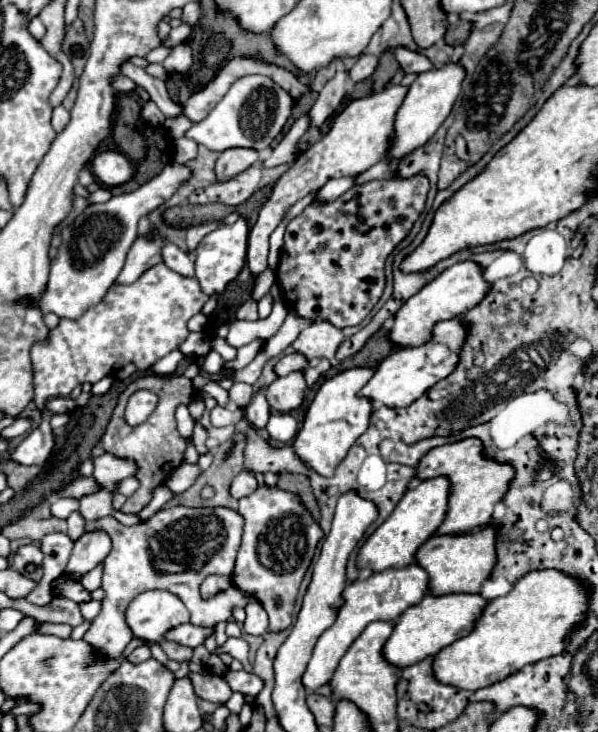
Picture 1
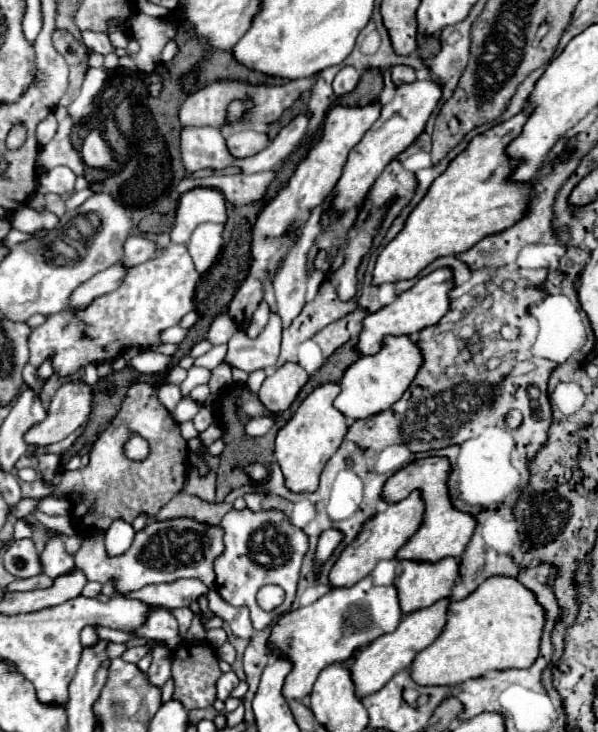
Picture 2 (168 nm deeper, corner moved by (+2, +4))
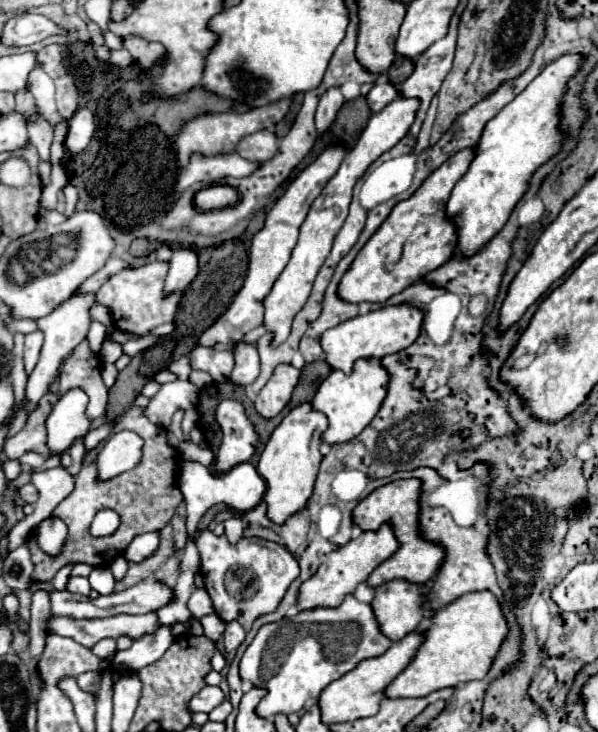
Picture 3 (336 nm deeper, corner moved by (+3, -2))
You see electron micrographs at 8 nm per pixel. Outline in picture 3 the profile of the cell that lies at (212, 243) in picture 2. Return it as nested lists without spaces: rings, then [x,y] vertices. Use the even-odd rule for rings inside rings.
[[[176,247],[166,277],[166,293],[184,291],[198,275],[198,253],[192,247]]]

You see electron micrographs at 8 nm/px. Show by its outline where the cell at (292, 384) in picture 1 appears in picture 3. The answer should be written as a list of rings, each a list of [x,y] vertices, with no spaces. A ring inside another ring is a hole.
[[[278,365],[268,385],[258,393],[254,405],[262,417],[276,417],[292,397],[294,387],[300,381],[300,371],[292,365]]]

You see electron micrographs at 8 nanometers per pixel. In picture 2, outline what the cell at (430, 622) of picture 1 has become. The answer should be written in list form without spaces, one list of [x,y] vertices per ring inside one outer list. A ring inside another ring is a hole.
[[[441,599],[431,607],[413,611],[401,619],[401,623],[397,625],[393,633],[381,635],[373,643],[369,643],[365,649],[361,649],[361,653],[355,655],[353,665],[351,665],[351,679],[353,679],[355,695],[359,699],[373,695],[373,691],[381,691],[381,687],[385,687],[385,683],[389,683],[389,679],[395,673],[407,669],[409,663],[413,663],[417,651],[423,651],[425,647],[429,647],[429,643],[433,643],[437,635],[443,631],[445,619],[447,619],[447,607],[449,607],[449,599]]]

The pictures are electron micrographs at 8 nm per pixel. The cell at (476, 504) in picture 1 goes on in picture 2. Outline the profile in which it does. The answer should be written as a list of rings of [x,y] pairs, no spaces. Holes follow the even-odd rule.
[[[431,457],[431,459],[419,459],[413,461],[409,465],[405,465],[403,469],[395,471],[383,485],[381,491],[381,499],[387,503],[397,503],[401,499],[405,499],[411,491],[419,491],[421,499],[425,503],[425,515],[421,521],[421,527],[417,529],[417,533],[413,535],[413,539],[409,539],[409,543],[405,543],[405,547],[401,547],[401,551],[397,551],[397,559],[413,559],[419,563],[435,563],[441,561],[445,557],[455,557],[459,559],[475,531],[475,519],[471,517],[471,513],[463,513],[457,511],[453,507],[453,503],[449,501],[449,493],[447,493],[447,477],[449,477],[449,461],[443,457]]]

